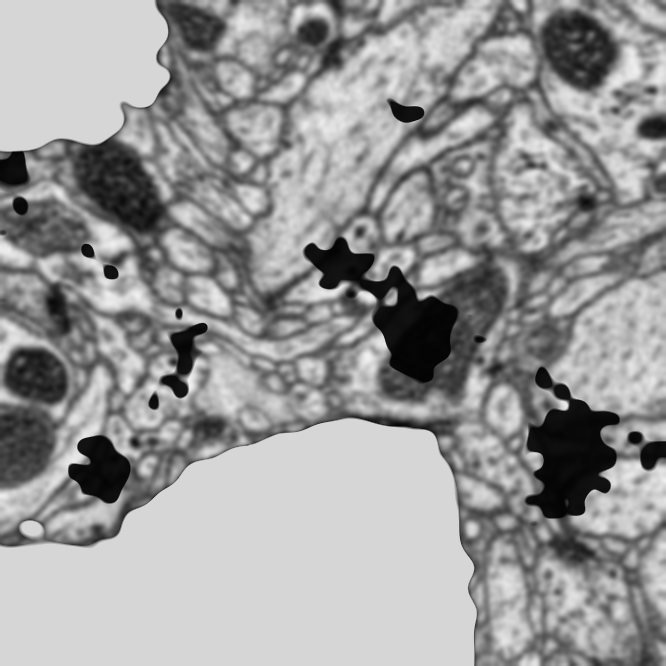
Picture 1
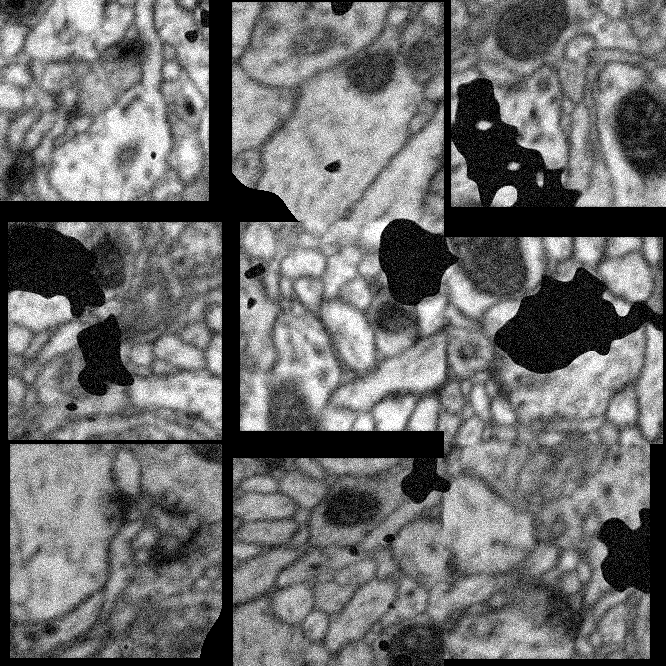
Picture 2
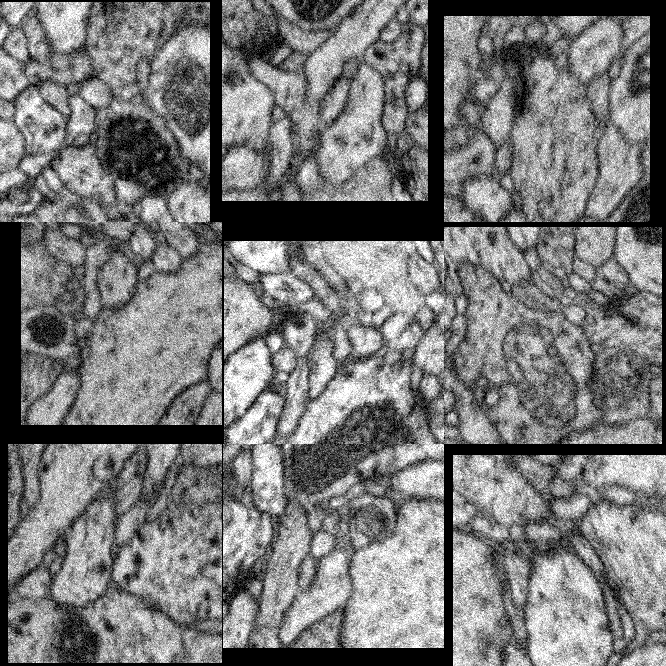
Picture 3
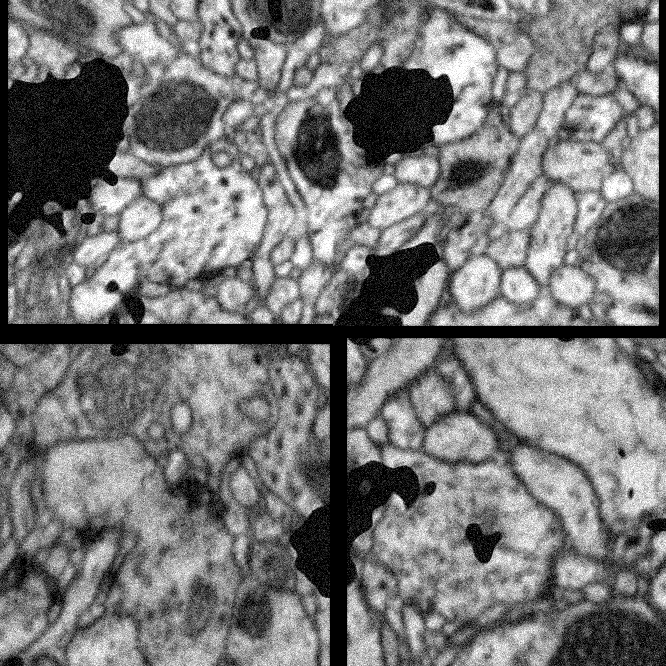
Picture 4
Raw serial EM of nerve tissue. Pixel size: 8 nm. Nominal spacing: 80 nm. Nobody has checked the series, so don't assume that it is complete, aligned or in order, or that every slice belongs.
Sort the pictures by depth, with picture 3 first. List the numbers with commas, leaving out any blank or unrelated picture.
3, 1, 2, 4

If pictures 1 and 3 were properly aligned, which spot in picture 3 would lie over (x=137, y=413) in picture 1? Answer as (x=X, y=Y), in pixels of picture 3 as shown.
(x=367, y=85)

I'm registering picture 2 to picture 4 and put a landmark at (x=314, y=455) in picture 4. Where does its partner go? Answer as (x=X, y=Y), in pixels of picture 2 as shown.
(x=305, y=425)

